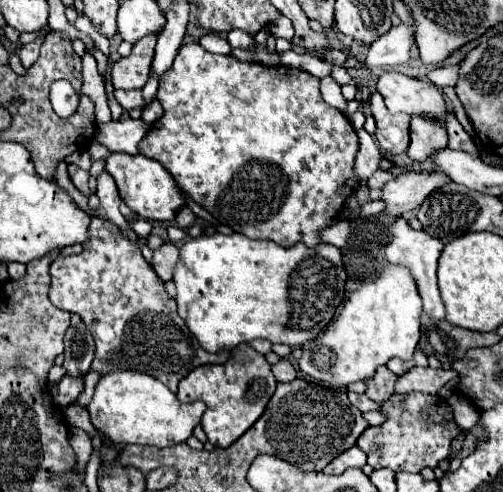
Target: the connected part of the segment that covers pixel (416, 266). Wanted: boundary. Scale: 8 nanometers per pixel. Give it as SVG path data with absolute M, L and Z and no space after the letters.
M399 218L393 226L391 226L391 244L385 248L387 252L387 260L391 264L399 264L399 266L405 266L411 276L415 278L415 284L417 284L417 290L419 290L419 296L423 300L423 310L435 318L435 320L443 320L445 318L445 308L443 308L443 300L439 296L439 288L437 288L437 260L441 256L441 250L443 250L443 242L439 238L433 238L425 232L417 232L413 230L403 218Z

